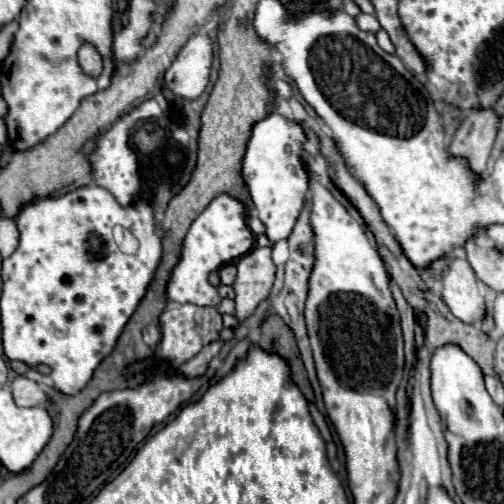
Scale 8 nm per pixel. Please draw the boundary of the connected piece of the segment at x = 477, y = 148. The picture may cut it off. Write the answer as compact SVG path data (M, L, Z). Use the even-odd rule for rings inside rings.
M494 110L468 112L448 146L448 154L454 158L464 158L474 176L482 176L492 152L498 126L500 118L496 118Z

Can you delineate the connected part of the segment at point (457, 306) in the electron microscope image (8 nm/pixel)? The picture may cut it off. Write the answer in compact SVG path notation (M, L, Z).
M452 258L442 282L442 300L456 318L464 322L476 322L484 316L486 300L466 260Z

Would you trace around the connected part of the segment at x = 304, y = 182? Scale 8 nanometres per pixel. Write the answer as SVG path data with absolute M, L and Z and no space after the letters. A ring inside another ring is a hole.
M268 114L250 130L246 154L242 158L242 178L272 244L290 236L304 206L304 196L308 192L308 174L304 174L302 162L298 160L304 140L306 136L302 126L294 120L286 120L280 114Z

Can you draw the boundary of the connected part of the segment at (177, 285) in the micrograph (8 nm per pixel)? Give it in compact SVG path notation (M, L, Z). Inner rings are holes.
M228 194L216 196L204 208L204 212L196 218L196 222L192 222L192 226L184 238L180 262L176 264L170 284L168 284L168 300L170 302L190 302L196 306L218 306L218 302L222 298L220 298L220 294L218 294L218 298L210 296L214 292L214 286L208 282L208 274L222 268L224 264L236 262L252 246L254 246L254 236L248 230L246 220L244 220L244 204L236 202L236 198L228 198Z

